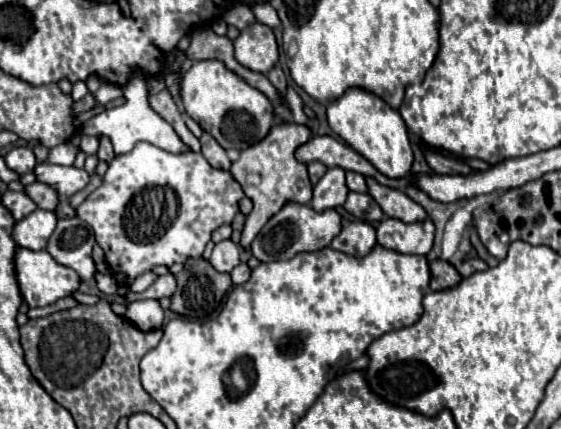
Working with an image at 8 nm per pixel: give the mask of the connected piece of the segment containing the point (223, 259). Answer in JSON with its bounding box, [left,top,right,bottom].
[209,239,239,273]

